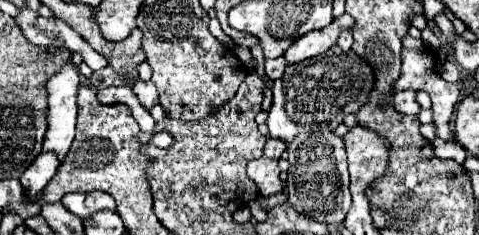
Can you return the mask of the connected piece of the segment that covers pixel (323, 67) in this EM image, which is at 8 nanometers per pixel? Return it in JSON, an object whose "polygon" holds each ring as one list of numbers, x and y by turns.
{"polygon":[[337,45,323,55,291,65,283,77,273,83,273,105,267,119,269,135,289,143,301,131,335,131,345,115,357,113,357,109,365,105,373,85,375,77,369,63,353,51,343,53]]}

